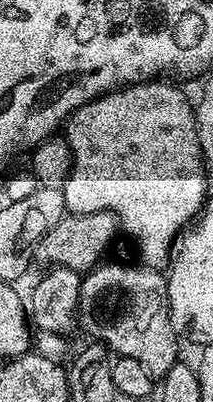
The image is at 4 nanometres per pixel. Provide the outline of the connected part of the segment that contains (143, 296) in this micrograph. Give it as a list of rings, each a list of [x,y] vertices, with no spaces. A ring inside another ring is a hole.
[[[100,262],[98,267],[92,267],[82,276],[78,308],[78,326],[92,335],[92,340],[110,349],[116,356],[124,355],[141,361],[145,373],[149,373],[152,380],[163,379],[169,369],[180,358],[180,336],[171,324],[171,310],[167,300],[167,276],[162,270],[144,267],[131,263]]]

